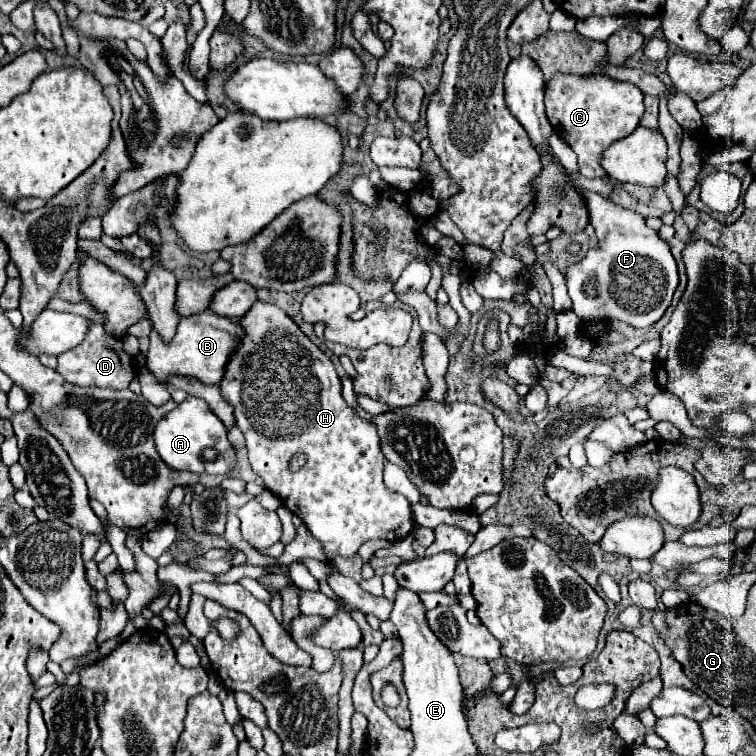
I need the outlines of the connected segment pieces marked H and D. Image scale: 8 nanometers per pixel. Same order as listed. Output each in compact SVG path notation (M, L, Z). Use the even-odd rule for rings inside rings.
M258 299L240 319L240 327L244 335L226 363L220 393L234 407L236 423L246 437L248 459L254 473L304 521L308 531L324 545L330 559L336 555L356 555L360 545L368 539L386 539L394 543L406 537L414 529L410 503L406 503L404 495L384 485L384 455L378 434L370 423L358 419L352 407L342 399L340 377L328 355L322 353L274 303ZM296 453L306 453L308 463L294 473L290 471L288 461Z
M90 321L88 333L80 345L74 349L58 355L58 365L56 371L72 385L78 387L110 387L110 389L128 389L128 383L134 377L134 367L132 367L132 357L122 351L122 341L106 335L102 331L102 325Z

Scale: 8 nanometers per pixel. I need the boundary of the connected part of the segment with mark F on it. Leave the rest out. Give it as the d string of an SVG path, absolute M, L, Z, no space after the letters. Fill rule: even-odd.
M580 187L580 193L582 193L582 199L586 201L588 221L598 233L598 245L592 247L582 261L566 269L564 279L568 285L568 295L574 303L574 313L584 323L610 319L610 321L622 321L626 325L632 325L634 329L652 327L668 309L674 289L678 287L678 269L676 269L676 261L670 253L668 243L662 241L654 229L648 229L644 225L644 217L640 217L638 213L624 209L612 203L610 199L594 191L588 191L584 187Z

